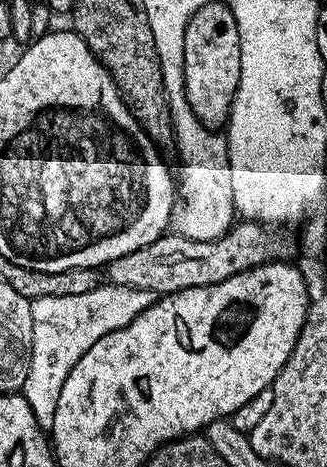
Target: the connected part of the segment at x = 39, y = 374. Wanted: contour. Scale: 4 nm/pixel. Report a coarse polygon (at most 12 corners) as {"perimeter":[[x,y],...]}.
{"perimeter":[[101,284],[31,299],[22,393],[41,428],[102,336],[130,324],[139,290]]}

